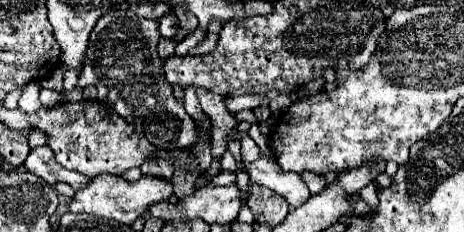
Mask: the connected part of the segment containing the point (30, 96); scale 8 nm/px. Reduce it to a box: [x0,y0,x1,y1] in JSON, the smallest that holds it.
[18,83,42,113]

